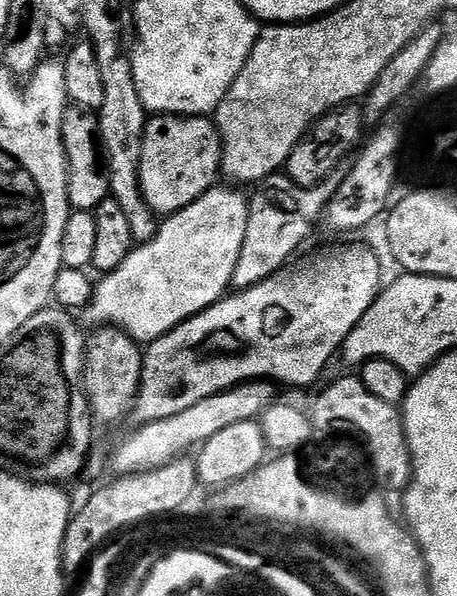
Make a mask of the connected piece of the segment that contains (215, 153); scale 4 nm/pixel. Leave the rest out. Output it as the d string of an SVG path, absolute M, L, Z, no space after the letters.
M153 115L144 127L140 155L140 190L152 211L167 218L190 206L221 175L220 132L207 116Z

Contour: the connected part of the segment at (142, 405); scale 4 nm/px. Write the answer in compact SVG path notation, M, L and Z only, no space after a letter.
M344 244L341 248L316 252L299 260L289 263L253 288L225 295L224 299L179 324L173 332L167 332L147 345L143 353L140 389L134 401L137 425L182 414L182 410L190 410L190 406L202 402L202 398L210 398L250 380L308 388L323 374L332 355L343 349L350 330L362 322L362 314L366 314L380 297L380 260L375 250L364 244Z

